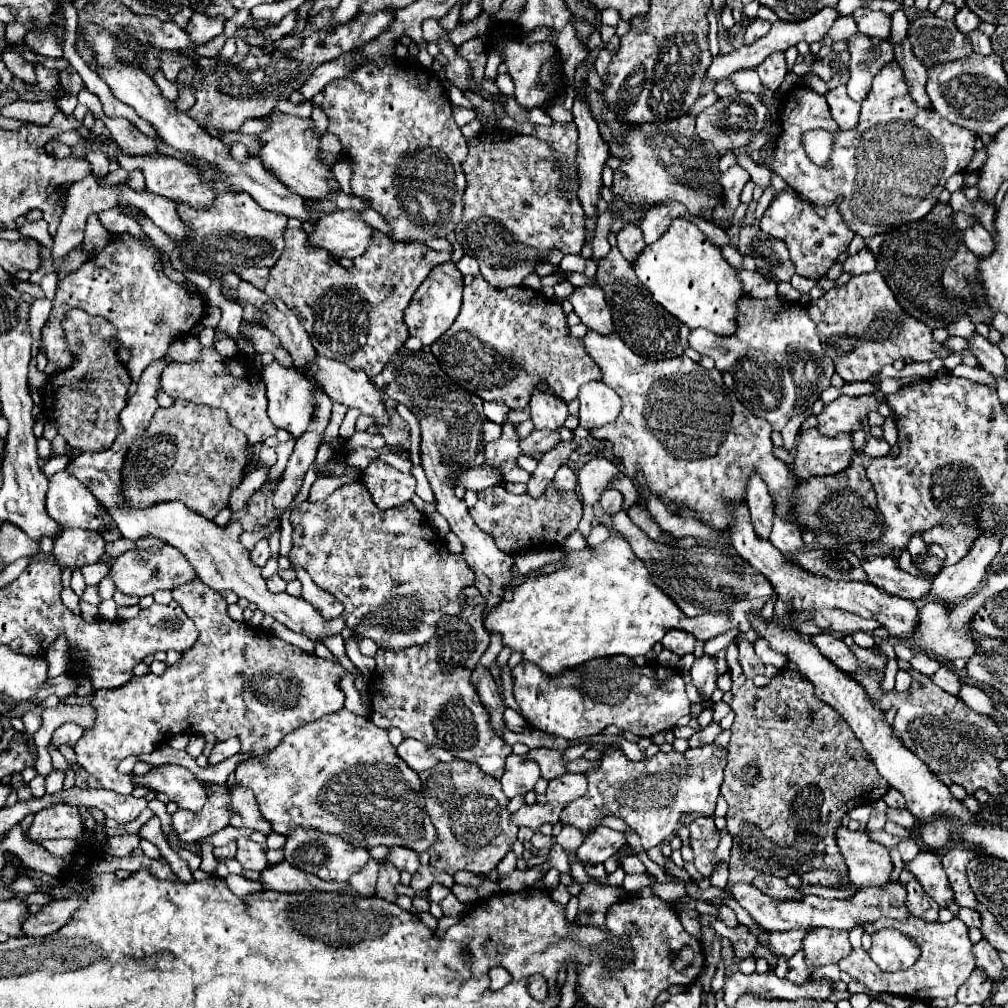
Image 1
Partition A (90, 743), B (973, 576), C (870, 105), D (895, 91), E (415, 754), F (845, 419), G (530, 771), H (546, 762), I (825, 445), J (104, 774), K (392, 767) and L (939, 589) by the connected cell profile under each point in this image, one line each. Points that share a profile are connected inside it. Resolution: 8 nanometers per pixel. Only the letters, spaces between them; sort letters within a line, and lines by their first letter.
A J
B L
C D
E
F
G
H
I
K

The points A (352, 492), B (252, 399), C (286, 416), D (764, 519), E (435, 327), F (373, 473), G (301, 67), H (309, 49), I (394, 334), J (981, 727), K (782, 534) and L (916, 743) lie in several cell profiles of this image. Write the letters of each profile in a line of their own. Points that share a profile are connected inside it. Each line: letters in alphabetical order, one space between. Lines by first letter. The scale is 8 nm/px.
A
B
C
D
E
F
G H
I
J L
K

